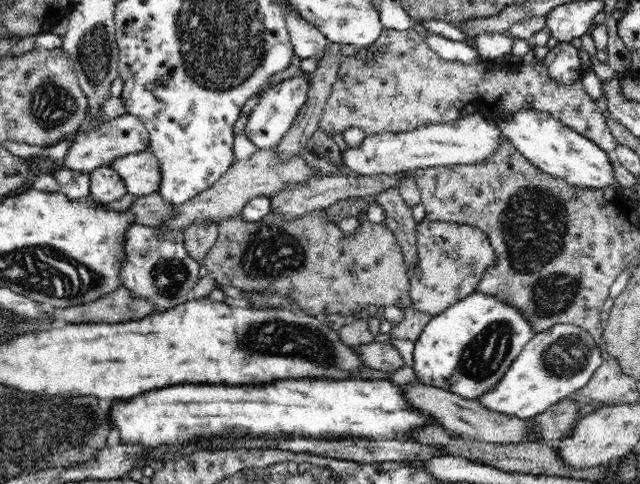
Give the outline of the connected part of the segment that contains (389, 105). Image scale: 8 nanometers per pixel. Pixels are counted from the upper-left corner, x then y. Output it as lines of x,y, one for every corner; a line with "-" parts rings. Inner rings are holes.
384,28
375,43
362,48
353,57
341,61
335,83
319,119
319,129
326,131
331,137
335,131
343,133
349,128
362,129
366,136
383,132
396,134
410,132
424,125
454,122
471,114
483,114
490,119
500,119
503,115
505,118
510,118
519,110
547,112
583,137
590,138
595,145
610,154
619,144
607,127
601,110
585,92
580,79
573,81
571,85
554,81
547,71
544,59
537,63
533,61
516,70
512,69
509,61
503,62
502,59
495,61
483,59
471,65
447,61
438,57
413,28
405,31

